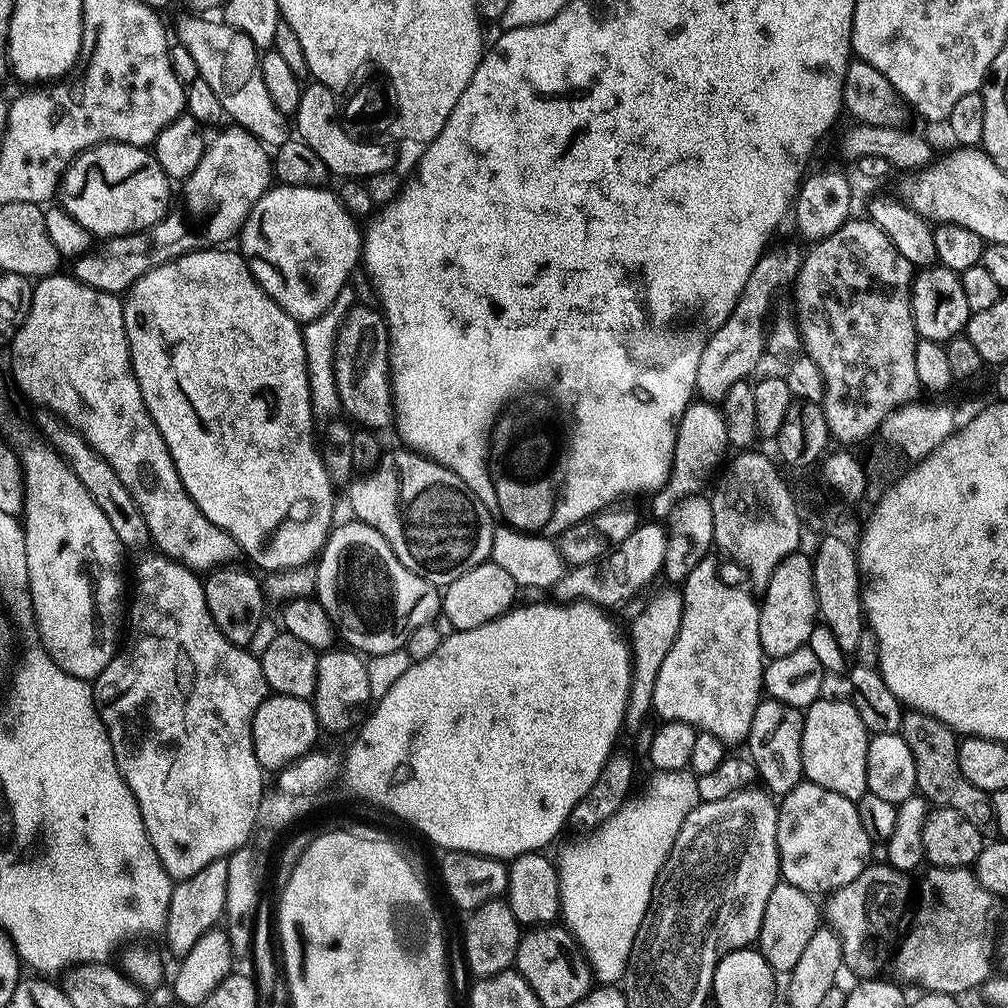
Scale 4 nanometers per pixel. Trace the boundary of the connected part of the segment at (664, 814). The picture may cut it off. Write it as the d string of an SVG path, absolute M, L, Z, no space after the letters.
M653 771L651 775L640 793L626 799L612 816L599 821L589 836L566 845L558 859L563 927L572 933L593 977L604 986L625 979L635 936L651 906L656 879L682 830L682 822L701 803L696 776L691 771Z

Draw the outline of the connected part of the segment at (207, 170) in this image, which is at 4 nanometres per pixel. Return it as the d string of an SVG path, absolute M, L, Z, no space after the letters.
M239 125L228 126L213 141L211 139L207 143L202 160L194 173L182 184L184 204L193 215L193 222L198 225L196 238L205 247L222 246L230 239L233 241L239 235L240 229L244 227L245 218L258 198L268 191L274 180L274 162L265 144Z

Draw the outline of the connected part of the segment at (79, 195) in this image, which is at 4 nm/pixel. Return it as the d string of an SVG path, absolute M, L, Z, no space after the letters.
M95 144L80 153L64 171L58 200L93 237L109 238L151 230L169 215L173 185L155 155L133 144Z

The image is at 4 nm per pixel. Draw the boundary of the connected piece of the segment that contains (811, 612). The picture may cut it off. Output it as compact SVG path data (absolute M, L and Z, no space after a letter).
M797 550L786 557L770 578L767 588L763 589L760 605L760 621L758 634L765 657L777 660L786 654L794 654L794 650L805 647L808 640L818 628L818 609L816 606L816 579L812 569L813 557L803 556Z

